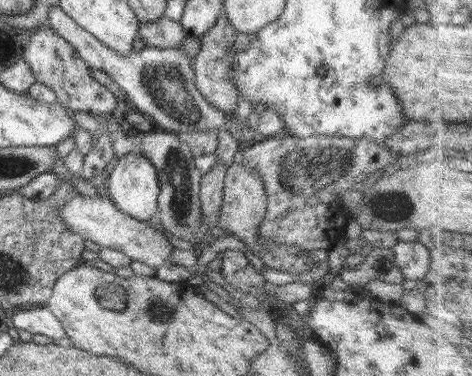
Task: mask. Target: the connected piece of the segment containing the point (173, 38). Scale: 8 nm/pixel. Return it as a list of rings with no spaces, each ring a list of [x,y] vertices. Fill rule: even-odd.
[[[165,16],[158,18],[156,22],[140,22],[138,25],[138,36],[148,47],[158,49],[178,48],[187,35],[180,23],[176,23],[176,21]]]

